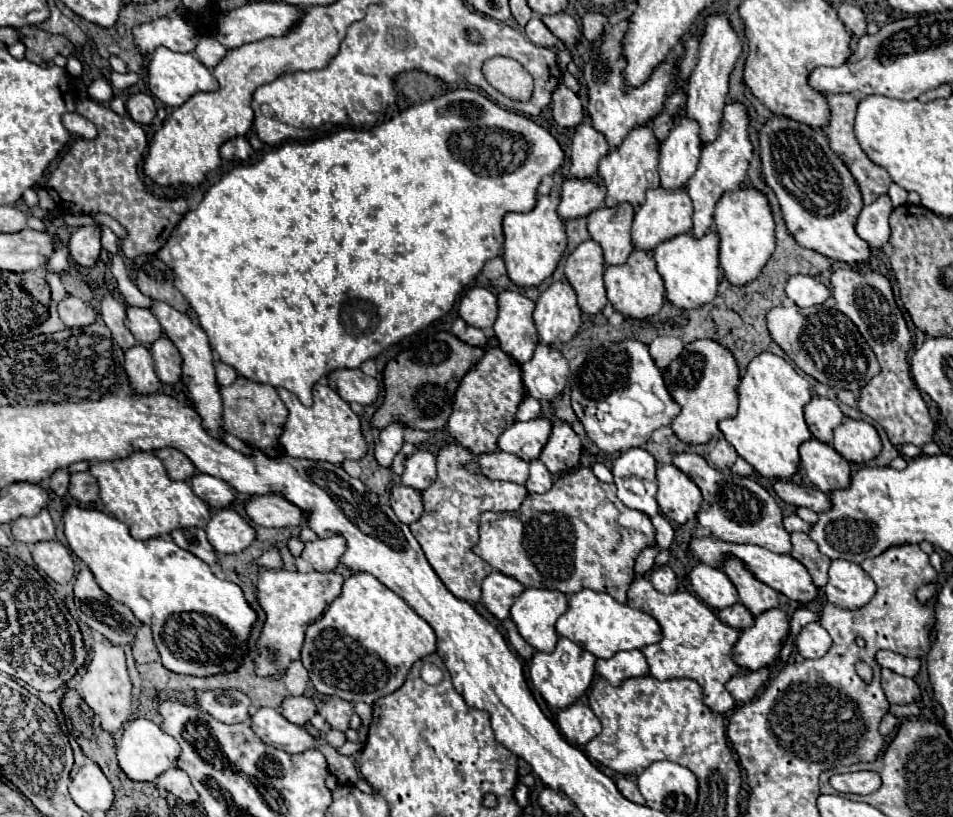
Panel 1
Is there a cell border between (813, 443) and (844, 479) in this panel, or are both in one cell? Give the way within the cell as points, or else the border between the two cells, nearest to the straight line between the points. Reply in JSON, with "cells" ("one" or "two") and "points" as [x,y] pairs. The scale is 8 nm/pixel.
{"cells":"one","points":[[836,471]]}

